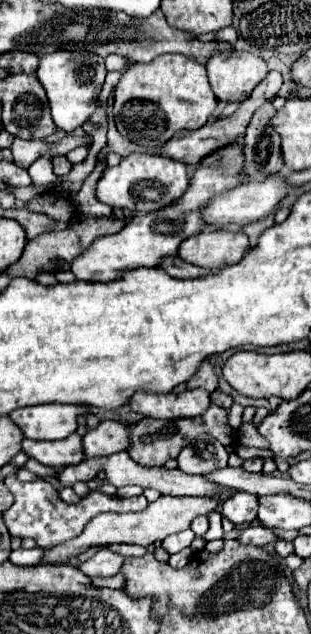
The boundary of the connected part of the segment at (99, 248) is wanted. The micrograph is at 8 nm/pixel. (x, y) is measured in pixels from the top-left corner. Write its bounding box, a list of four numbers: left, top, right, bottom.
[70,142,244,282]

